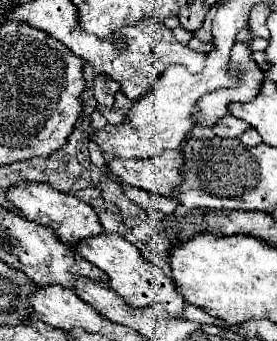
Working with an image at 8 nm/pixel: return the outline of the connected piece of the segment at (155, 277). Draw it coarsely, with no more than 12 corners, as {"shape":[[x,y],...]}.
{"shape":[[102,233],[76,251],[100,267],[130,307],[166,305],[184,297],[124,237]]}

